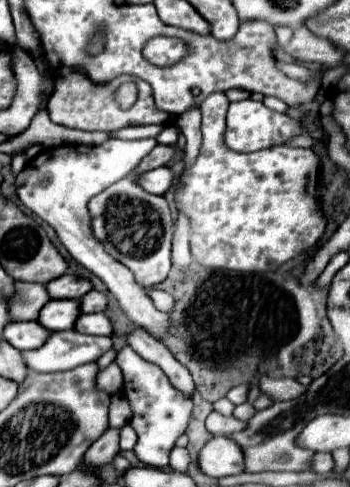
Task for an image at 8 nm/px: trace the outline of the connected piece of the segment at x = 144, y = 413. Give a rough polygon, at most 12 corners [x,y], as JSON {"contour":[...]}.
{"contour":[[129,345],[123,395],[147,467],[169,467],[193,401]]}

